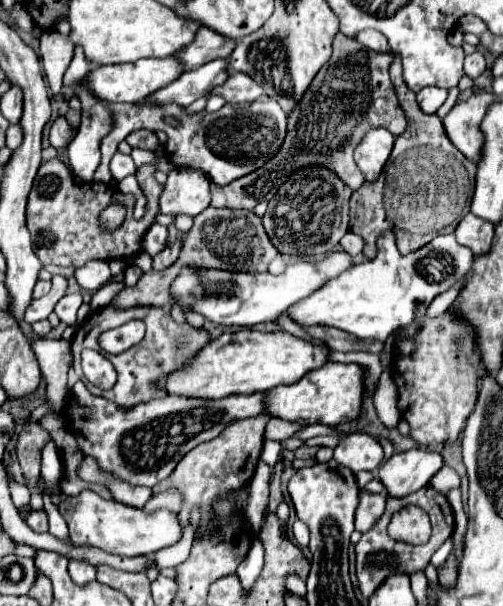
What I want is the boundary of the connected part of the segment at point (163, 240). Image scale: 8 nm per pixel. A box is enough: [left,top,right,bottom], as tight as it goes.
[143,225,169,257]

